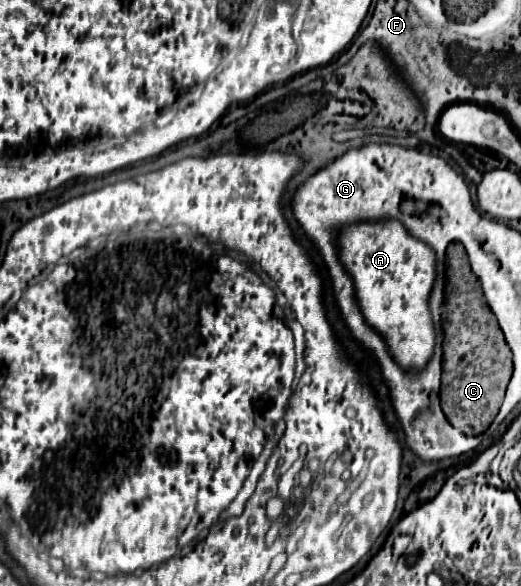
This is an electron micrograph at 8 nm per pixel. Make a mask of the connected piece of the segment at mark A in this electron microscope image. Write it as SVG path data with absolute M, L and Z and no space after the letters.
M365 221L365 225L349 225L349 229L341 229L337 235L337 249L341 265L345 265L347 273L353 277L355 299L367 325L383 337L393 361L403 371L421 373L435 349L435 325L429 313L429 297L433 281L437 279L437 257L433 249L423 241L409 237L399 221Z

